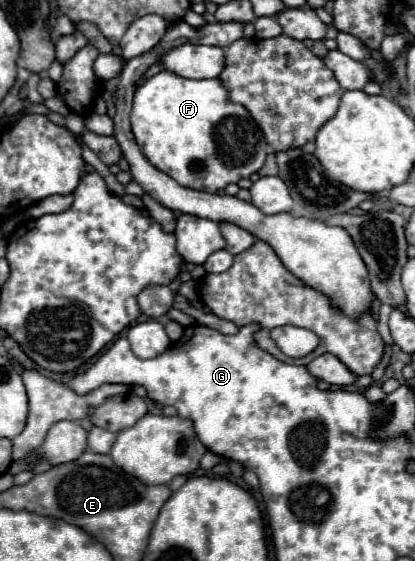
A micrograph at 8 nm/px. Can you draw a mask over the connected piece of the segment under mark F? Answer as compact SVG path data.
M162 70L138 86L130 122L148 162L184 188L218 192L258 172L266 158L260 126L242 104L228 98L220 78L190 80Z

